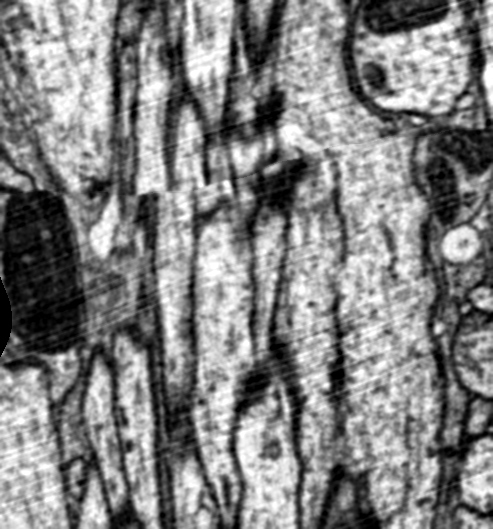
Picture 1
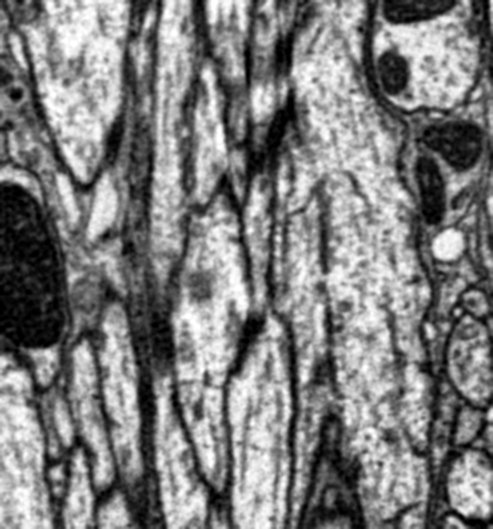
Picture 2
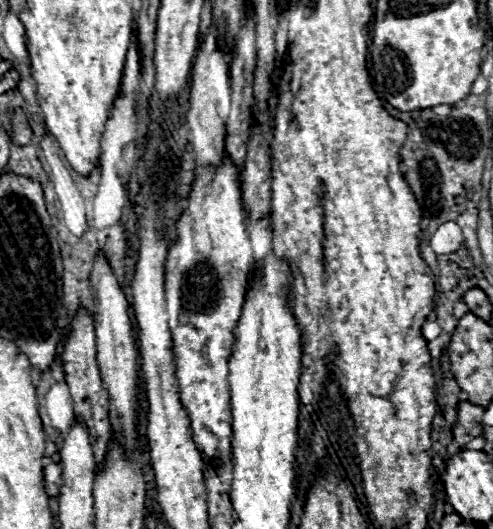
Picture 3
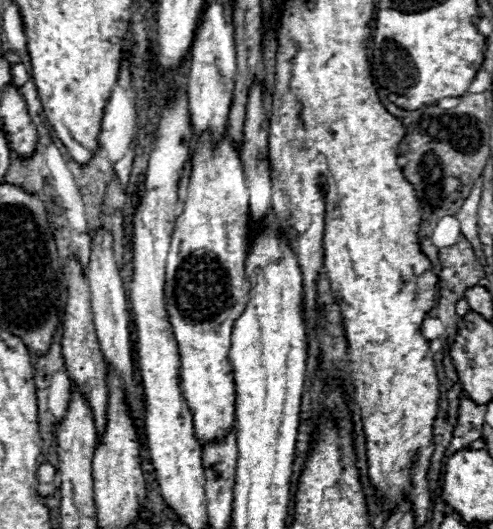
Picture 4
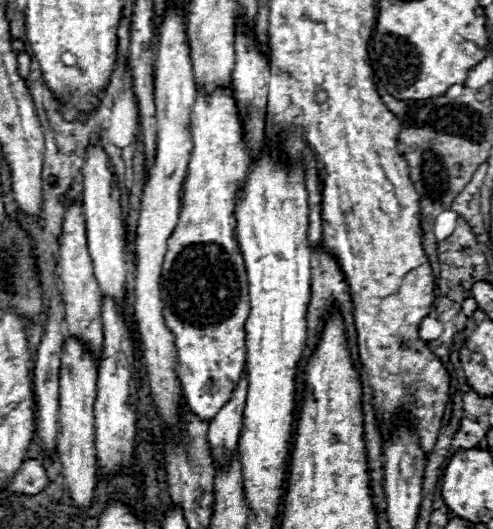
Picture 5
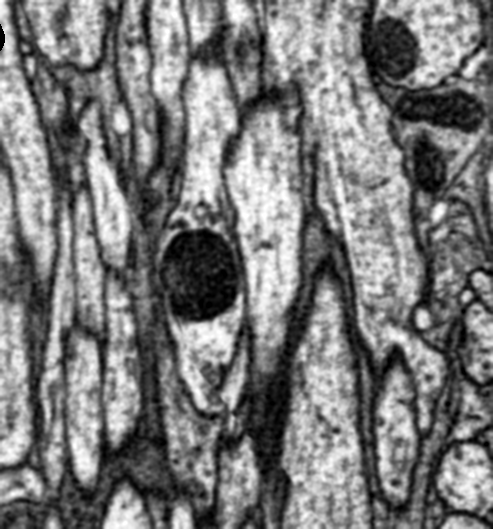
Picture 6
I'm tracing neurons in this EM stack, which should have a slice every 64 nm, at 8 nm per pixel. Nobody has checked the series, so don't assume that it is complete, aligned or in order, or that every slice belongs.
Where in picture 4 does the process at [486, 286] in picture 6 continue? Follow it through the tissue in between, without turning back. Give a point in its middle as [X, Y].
[481, 301]

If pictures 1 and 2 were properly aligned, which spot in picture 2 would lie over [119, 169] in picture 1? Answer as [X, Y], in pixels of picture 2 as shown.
[132, 168]

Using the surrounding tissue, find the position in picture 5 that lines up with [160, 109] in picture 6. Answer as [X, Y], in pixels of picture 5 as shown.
[166, 117]

